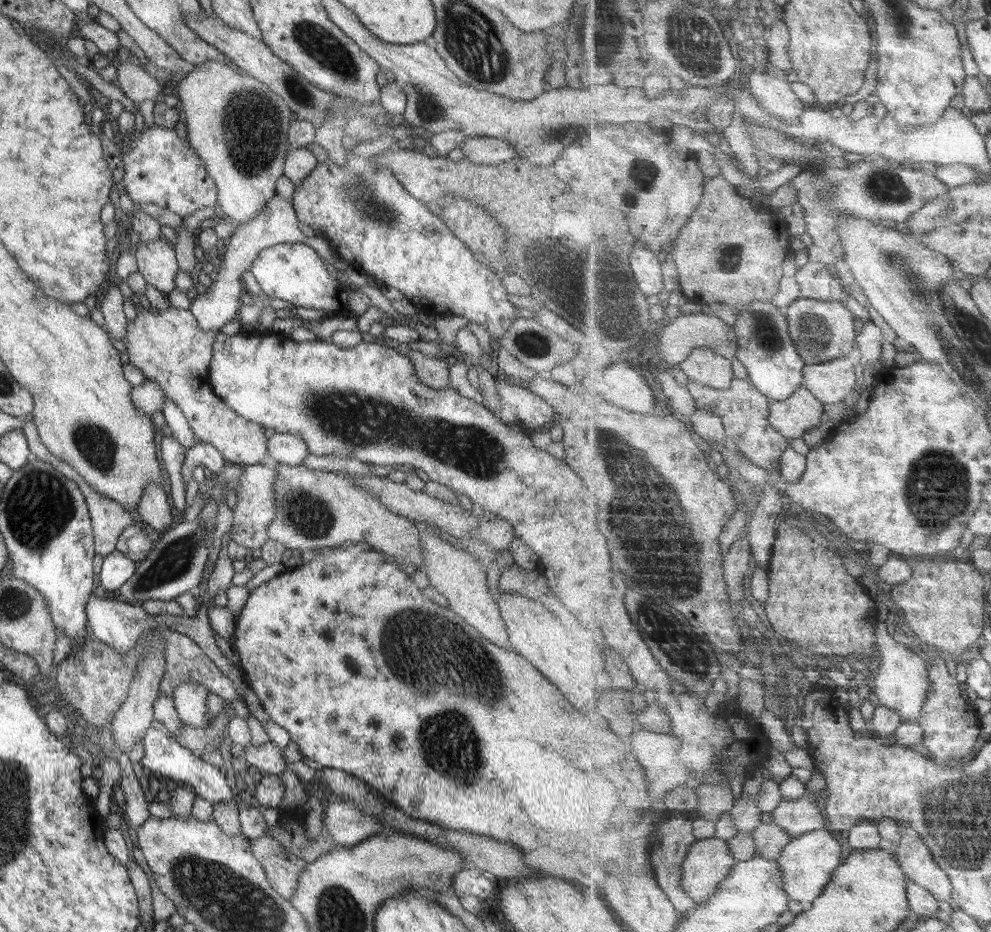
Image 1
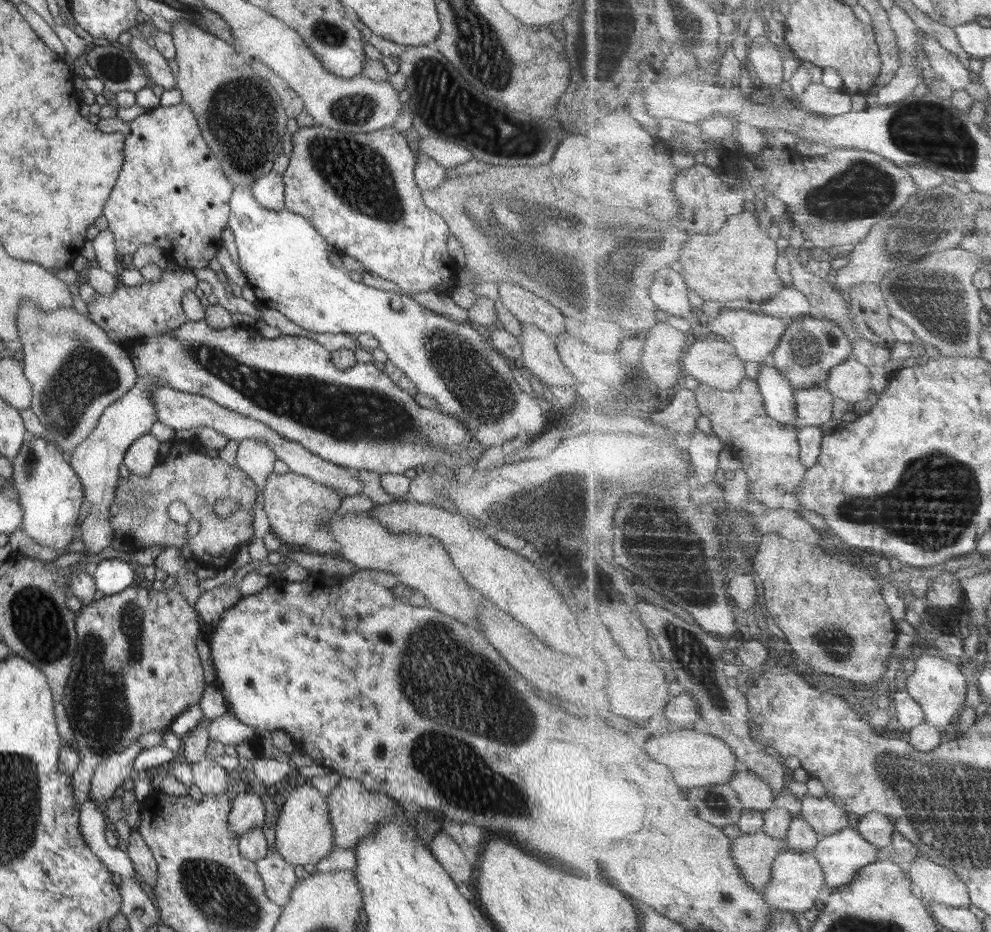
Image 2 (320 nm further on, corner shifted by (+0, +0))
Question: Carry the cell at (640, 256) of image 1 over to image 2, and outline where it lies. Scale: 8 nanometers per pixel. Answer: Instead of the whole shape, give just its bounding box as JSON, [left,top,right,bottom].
[650,268,698,320]

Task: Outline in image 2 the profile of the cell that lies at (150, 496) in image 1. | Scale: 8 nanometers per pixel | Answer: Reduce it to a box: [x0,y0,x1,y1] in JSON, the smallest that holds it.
[123,433,159,476]

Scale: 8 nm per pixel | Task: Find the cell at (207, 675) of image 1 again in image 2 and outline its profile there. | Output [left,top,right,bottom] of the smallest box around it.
[61,586,207,881]

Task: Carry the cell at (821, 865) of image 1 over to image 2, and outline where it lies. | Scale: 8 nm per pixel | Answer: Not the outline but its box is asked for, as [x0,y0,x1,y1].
[812,827,884,890]

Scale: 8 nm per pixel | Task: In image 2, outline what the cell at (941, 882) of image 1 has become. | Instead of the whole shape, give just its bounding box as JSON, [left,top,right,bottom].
[909,858,972,908]

